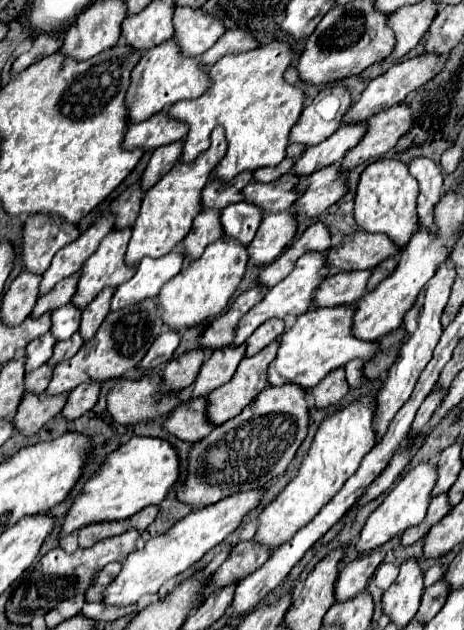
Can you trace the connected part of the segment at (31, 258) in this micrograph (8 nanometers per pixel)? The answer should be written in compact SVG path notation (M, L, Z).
M29 216L23 228L23 264L33 274L43 274L57 250L77 240L75 224L49 220L49 216Z

